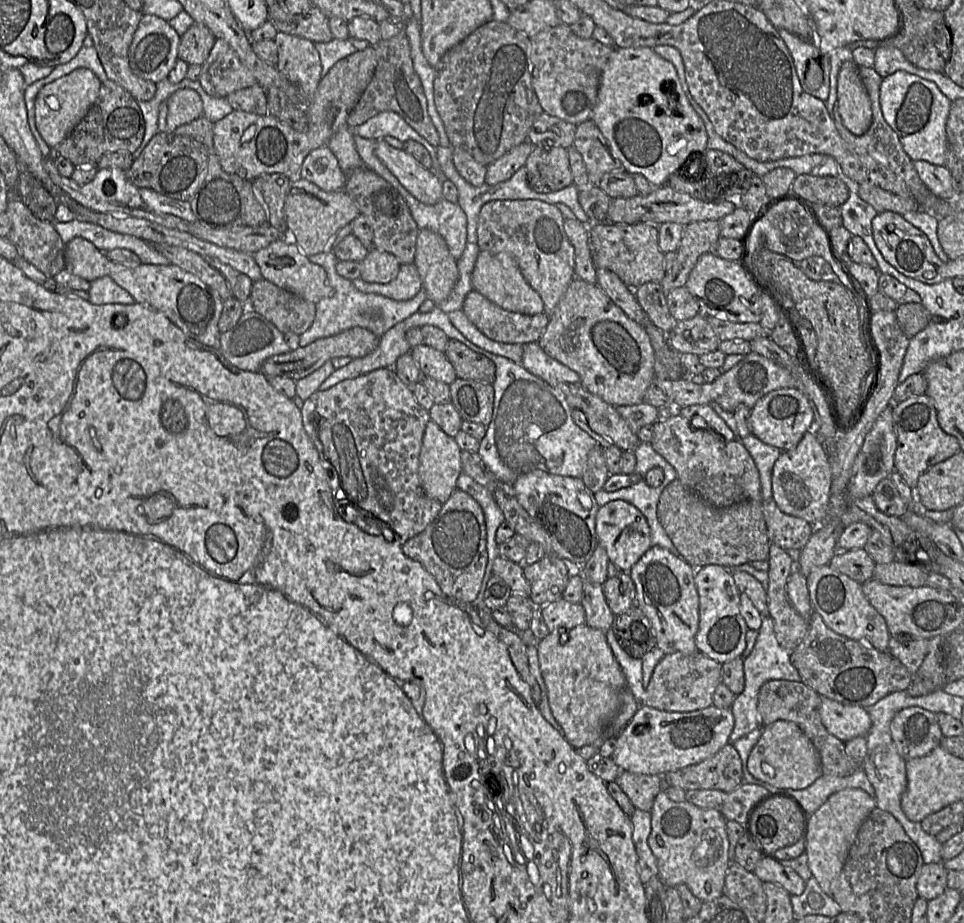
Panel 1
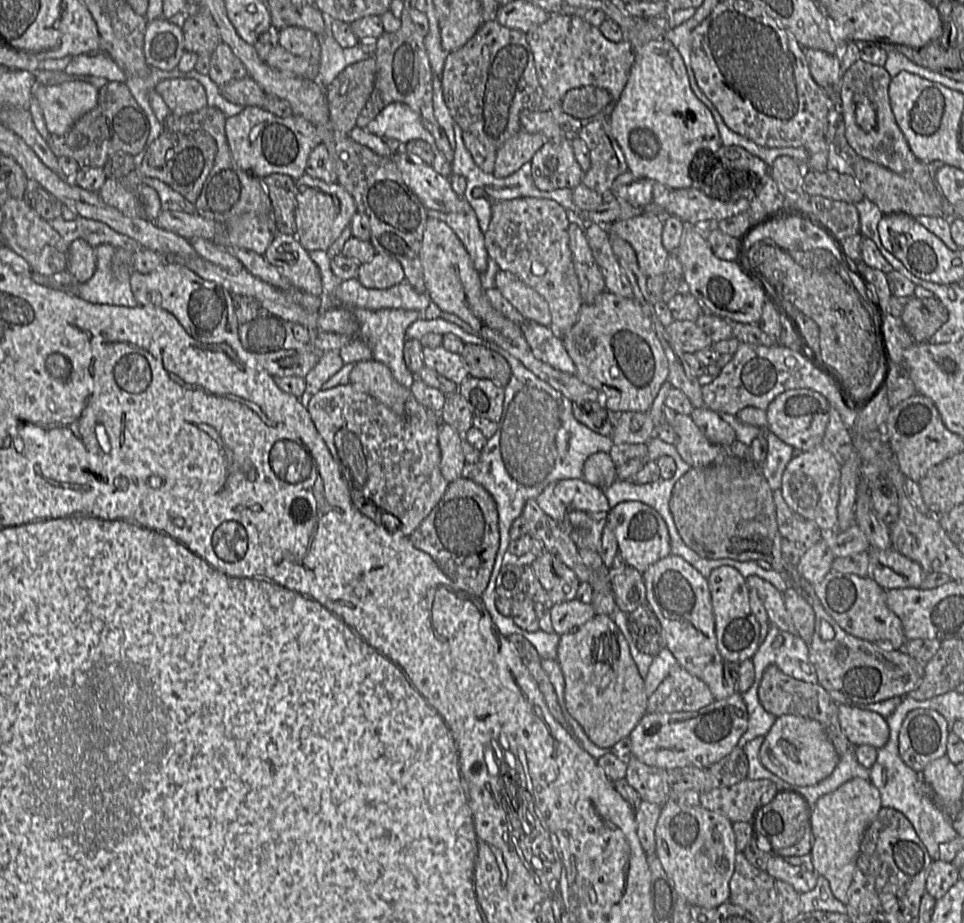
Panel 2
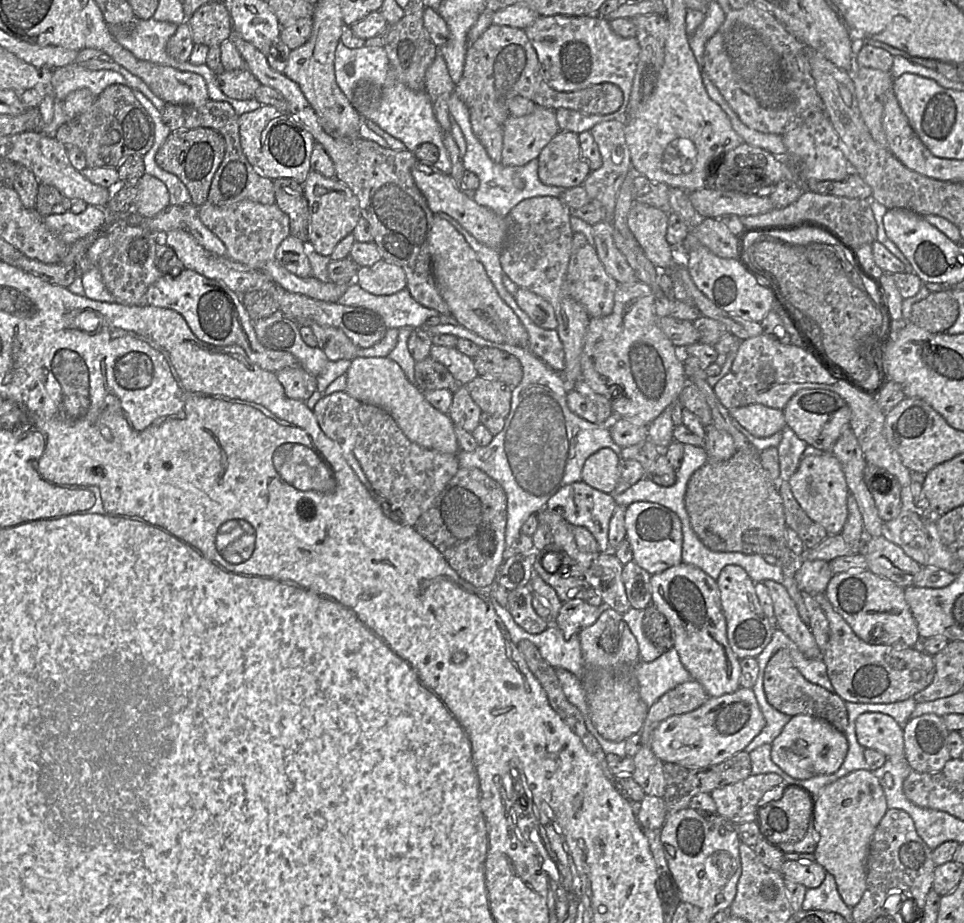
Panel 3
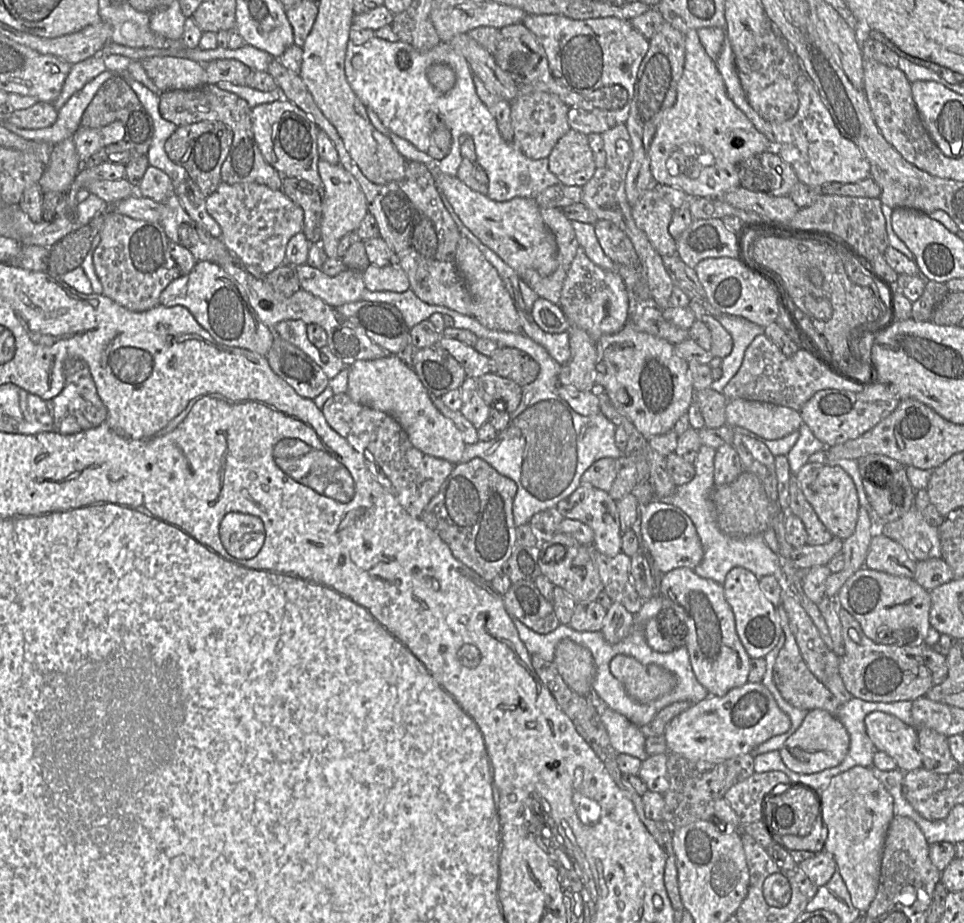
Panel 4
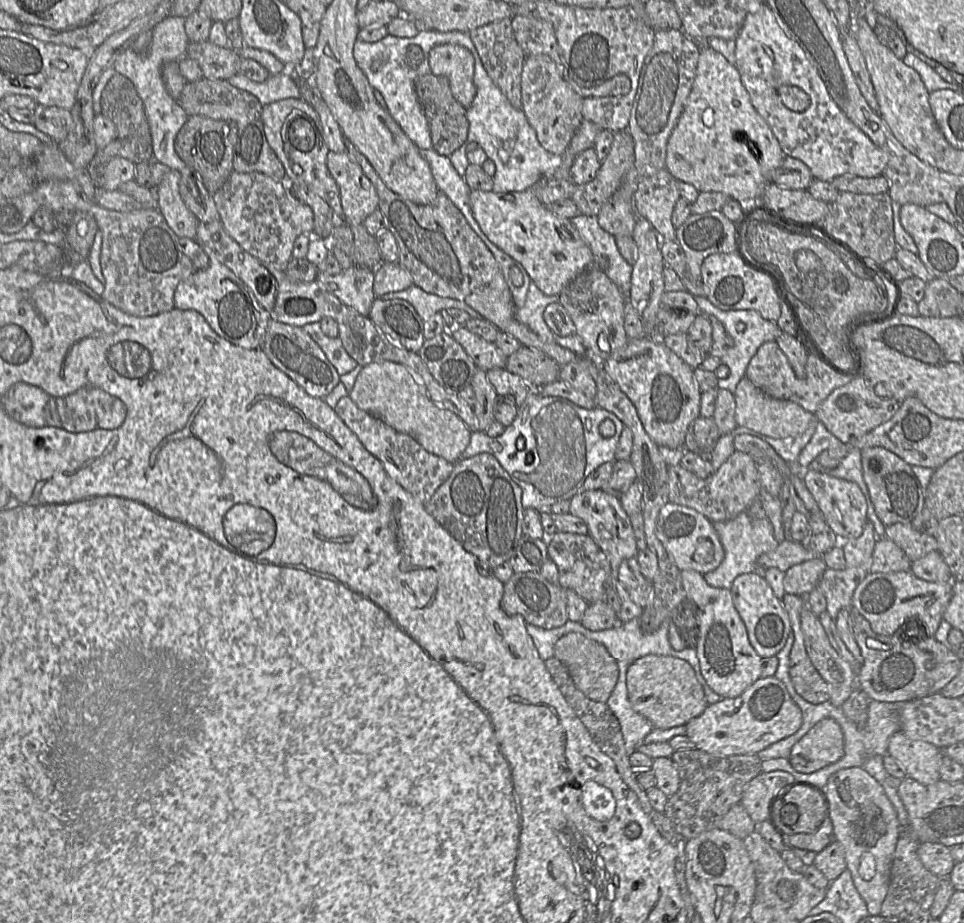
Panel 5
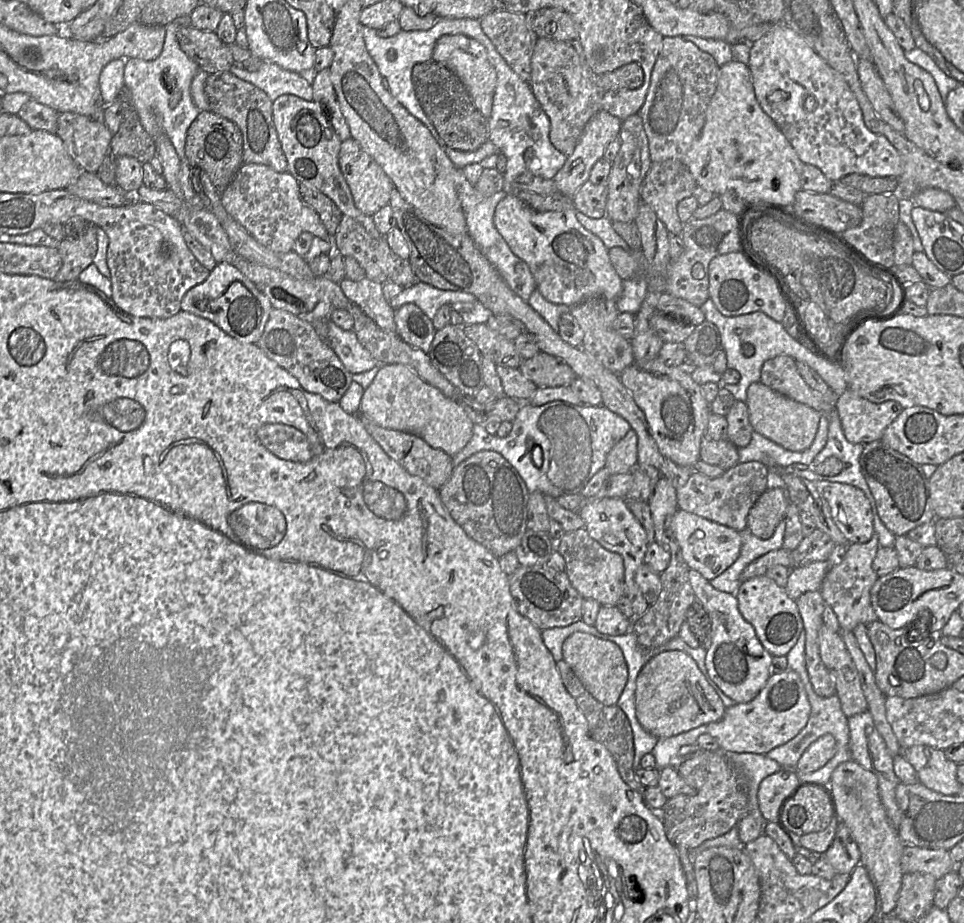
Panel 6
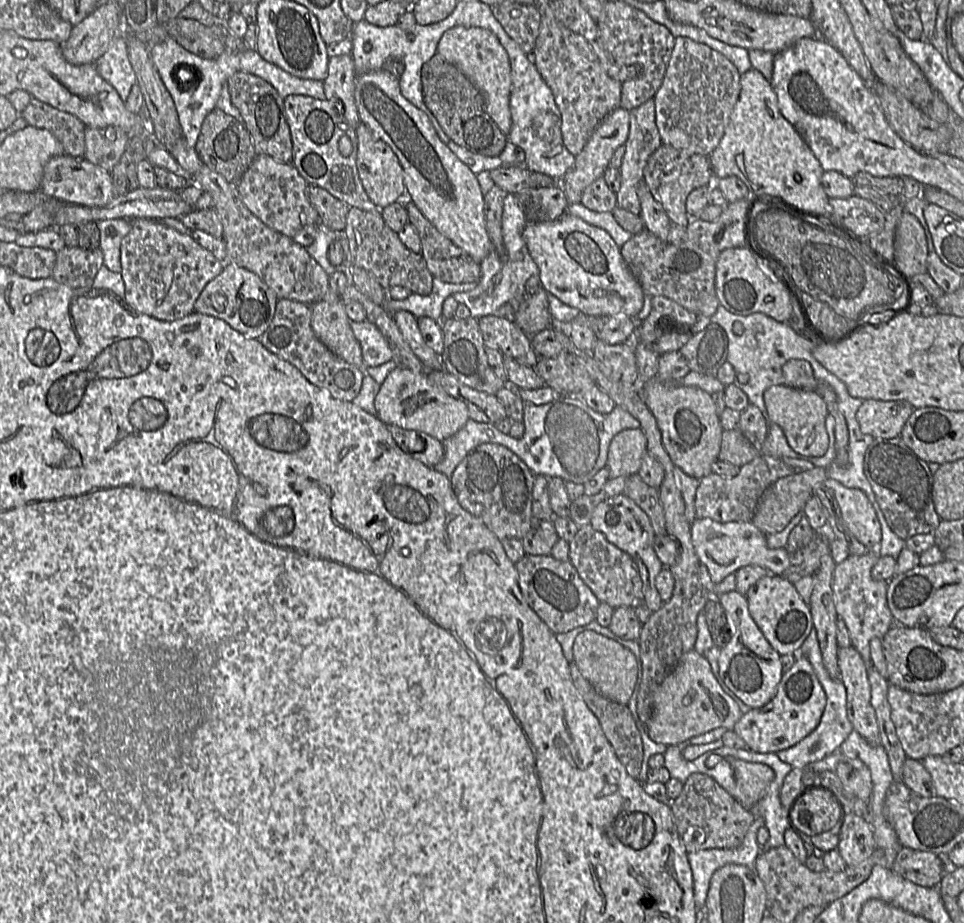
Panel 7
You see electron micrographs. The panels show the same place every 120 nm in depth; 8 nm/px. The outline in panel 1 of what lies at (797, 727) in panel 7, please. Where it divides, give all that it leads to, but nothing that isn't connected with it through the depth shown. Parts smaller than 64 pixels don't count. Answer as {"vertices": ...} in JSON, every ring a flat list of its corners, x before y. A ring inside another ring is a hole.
{"vertices":[[640,705,617,736,611,758,623,771,664,776,716,754,728,744,733,727,734,717,730,708,711,705,690,712,668,712]]}

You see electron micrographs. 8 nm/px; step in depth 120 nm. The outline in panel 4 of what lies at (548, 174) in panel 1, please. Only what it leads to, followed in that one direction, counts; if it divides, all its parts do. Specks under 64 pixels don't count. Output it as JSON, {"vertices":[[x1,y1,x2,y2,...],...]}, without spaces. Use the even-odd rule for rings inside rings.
{"vertices":[[572,129,558,140,547,158,549,171,566,186,583,187,596,170,587,136]]}

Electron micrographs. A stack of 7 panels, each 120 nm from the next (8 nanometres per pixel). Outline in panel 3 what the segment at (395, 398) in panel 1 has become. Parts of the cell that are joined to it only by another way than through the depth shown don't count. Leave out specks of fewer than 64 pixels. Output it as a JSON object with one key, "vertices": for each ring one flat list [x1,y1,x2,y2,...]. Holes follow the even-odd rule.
{"vertices":[[345,391,322,397,313,413,322,431,341,446,348,463,370,489,384,514,403,526,416,524,460,468,457,456,411,442,389,413,362,403]]}

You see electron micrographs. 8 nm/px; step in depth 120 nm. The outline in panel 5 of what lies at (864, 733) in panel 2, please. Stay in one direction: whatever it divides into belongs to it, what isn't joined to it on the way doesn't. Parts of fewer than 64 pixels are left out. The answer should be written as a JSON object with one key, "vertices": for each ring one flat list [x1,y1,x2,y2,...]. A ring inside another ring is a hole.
{"vertices":[[898,731,890,737,886,754,903,767,908,777,919,783,928,785,940,780,939,769,944,749,922,740,911,739]]}

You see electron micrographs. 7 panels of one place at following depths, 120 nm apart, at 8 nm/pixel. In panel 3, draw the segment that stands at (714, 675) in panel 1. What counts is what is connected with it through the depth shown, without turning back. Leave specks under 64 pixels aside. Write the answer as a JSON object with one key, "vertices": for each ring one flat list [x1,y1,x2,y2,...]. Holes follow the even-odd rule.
{"vertices":[[694,679,663,694,649,708,644,725,638,733,642,746,651,746,652,733,662,721,671,716,691,712,706,703,709,698,704,687]]}

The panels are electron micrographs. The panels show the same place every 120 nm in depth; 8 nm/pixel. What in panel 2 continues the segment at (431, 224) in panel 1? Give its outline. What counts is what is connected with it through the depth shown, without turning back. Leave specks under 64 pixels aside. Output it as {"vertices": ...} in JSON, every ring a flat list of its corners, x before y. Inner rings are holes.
{"vertices":[[462,198,455,212,443,213,427,209,429,218,434,218,448,225,463,244,474,268,481,274,488,267,489,256,485,248,484,233,481,231,475,212]]}

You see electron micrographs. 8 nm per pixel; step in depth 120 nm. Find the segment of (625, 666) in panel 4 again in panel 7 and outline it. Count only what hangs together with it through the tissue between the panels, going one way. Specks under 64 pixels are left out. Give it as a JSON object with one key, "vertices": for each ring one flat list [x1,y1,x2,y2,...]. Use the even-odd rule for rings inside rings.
{"vertices":[[693,649,681,656,675,668,656,690,653,699,653,714,646,725,646,730,654,742,671,746,716,728,733,730,742,715,743,713,737,703,722,690,712,672,709,661]]}

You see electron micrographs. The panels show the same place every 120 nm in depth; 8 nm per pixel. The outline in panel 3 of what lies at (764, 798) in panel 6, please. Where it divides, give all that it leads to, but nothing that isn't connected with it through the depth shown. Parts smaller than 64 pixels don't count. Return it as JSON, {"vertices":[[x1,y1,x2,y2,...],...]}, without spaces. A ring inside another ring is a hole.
{"vertices":[[776,773,750,775,744,780,711,792,720,815,734,824,754,822,764,795,777,786,787,786]]}

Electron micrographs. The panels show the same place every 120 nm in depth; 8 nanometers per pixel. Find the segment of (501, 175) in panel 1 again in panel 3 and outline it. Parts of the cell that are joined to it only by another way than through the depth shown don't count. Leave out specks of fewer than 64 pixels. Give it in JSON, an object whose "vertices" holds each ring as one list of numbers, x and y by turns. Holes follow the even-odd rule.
{"vertices":[[536,105,528,115,510,115,503,125,501,163,505,166,524,166,538,159,541,151,559,132,553,109]]}

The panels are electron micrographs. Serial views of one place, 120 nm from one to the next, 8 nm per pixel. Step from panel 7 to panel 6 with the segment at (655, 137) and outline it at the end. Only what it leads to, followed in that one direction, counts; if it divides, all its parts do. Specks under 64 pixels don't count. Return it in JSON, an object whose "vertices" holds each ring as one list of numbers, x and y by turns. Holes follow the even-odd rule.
{"vertices":[[638,113,626,118,621,125,618,139,621,147,612,161,611,172,607,182,606,214,612,222,632,222,638,212,640,186,651,166,648,138,643,122]]}

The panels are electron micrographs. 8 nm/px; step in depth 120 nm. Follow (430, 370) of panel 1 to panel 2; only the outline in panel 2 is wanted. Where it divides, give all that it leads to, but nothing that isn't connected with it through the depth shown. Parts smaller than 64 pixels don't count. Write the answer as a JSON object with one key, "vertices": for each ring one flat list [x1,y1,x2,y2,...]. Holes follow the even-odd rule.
{"vertices":[[424,347,422,350,424,365,437,371,456,385,469,377,468,370,459,354,452,353,444,347]]}

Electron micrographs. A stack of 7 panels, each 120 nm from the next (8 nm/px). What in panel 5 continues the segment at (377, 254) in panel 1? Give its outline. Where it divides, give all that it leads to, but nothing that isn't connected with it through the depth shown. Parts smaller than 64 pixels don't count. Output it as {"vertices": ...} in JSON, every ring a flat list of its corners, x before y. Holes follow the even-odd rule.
{"vertices":[[382,262,374,270,373,291,377,297,403,291,413,285,410,274,398,263]]}

